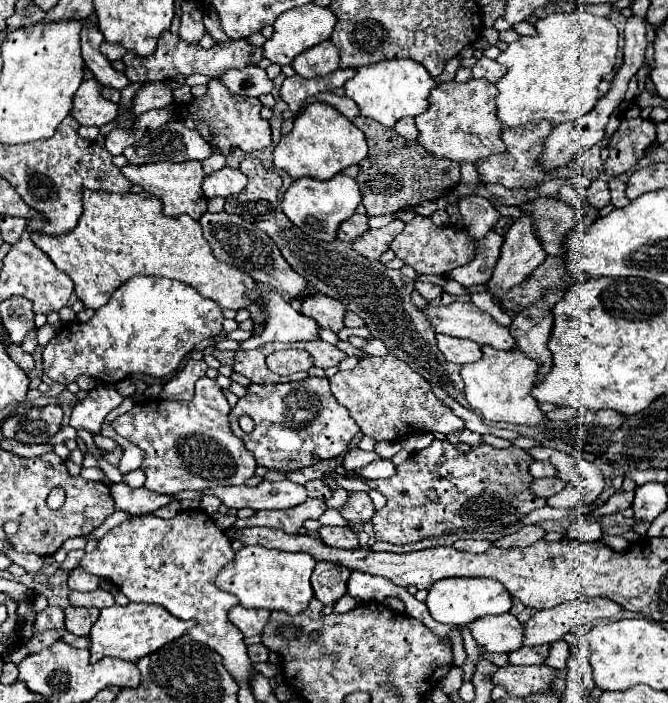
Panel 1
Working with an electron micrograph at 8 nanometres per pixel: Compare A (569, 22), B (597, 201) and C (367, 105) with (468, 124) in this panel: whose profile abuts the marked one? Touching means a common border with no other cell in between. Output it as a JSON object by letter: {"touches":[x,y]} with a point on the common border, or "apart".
{"A":{"touches":[496,106]},"B":"apart","C":{"touches":[428,102]}}

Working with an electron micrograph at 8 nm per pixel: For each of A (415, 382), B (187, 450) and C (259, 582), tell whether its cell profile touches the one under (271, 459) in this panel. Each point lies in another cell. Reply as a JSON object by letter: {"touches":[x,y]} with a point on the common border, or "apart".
{"A":{"touches":[343,406]},"B":{"touches":[240,439]},"C":"apart"}

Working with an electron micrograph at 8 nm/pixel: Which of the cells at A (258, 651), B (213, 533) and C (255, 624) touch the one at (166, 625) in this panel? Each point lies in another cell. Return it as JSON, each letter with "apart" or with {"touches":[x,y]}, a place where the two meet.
{"A":"apart","B":{"touches":[168,611]},"C":"apart"}

